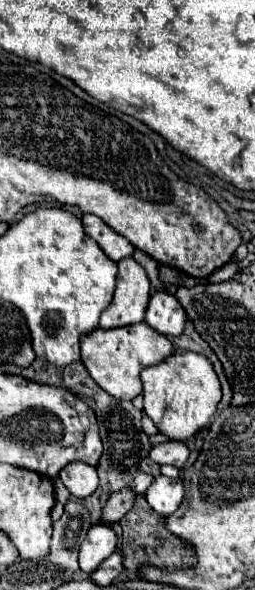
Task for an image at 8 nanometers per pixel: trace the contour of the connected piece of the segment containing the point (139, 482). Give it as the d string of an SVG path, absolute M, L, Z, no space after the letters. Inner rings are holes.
M138 473L136 477L134 477L134 481L130 483L130 487L134 489L134 491L138 491L138 493L146 493L146 489L148 489L148 485L154 481L154 477L152 475L148 475L148 473Z

